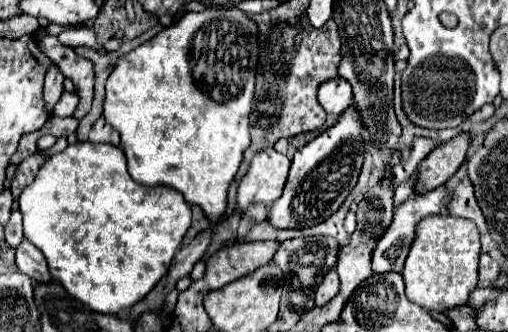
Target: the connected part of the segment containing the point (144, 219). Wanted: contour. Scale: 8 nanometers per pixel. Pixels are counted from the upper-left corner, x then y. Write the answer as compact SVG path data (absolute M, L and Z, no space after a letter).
M77 142L67 146L63 152L57 152L53 156L47 158L47 162L41 166L41 170L37 172L33 184L29 184L21 196L19 196L19 206L21 206L21 214L23 214L23 228L25 228L25 238L37 246L49 264L49 272L51 276L61 282L61 286L75 298L81 300L83 304L87 304L89 308L93 308L95 312L101 314L119 314L123 308L131 308L133 304L137 304L139 300L143 300L153 288L155 284L165 276L165 272L169 272L171 260L177 252L177 248L181 246L181 240L185 236L185 232L191 226L191 206L183 200L181 194L177 194L177 190L171 188L145 188L141 184L135 184L133 178L127 172L127 160L125 154L121 152L119 146L113 144L93 144L93 142Z

